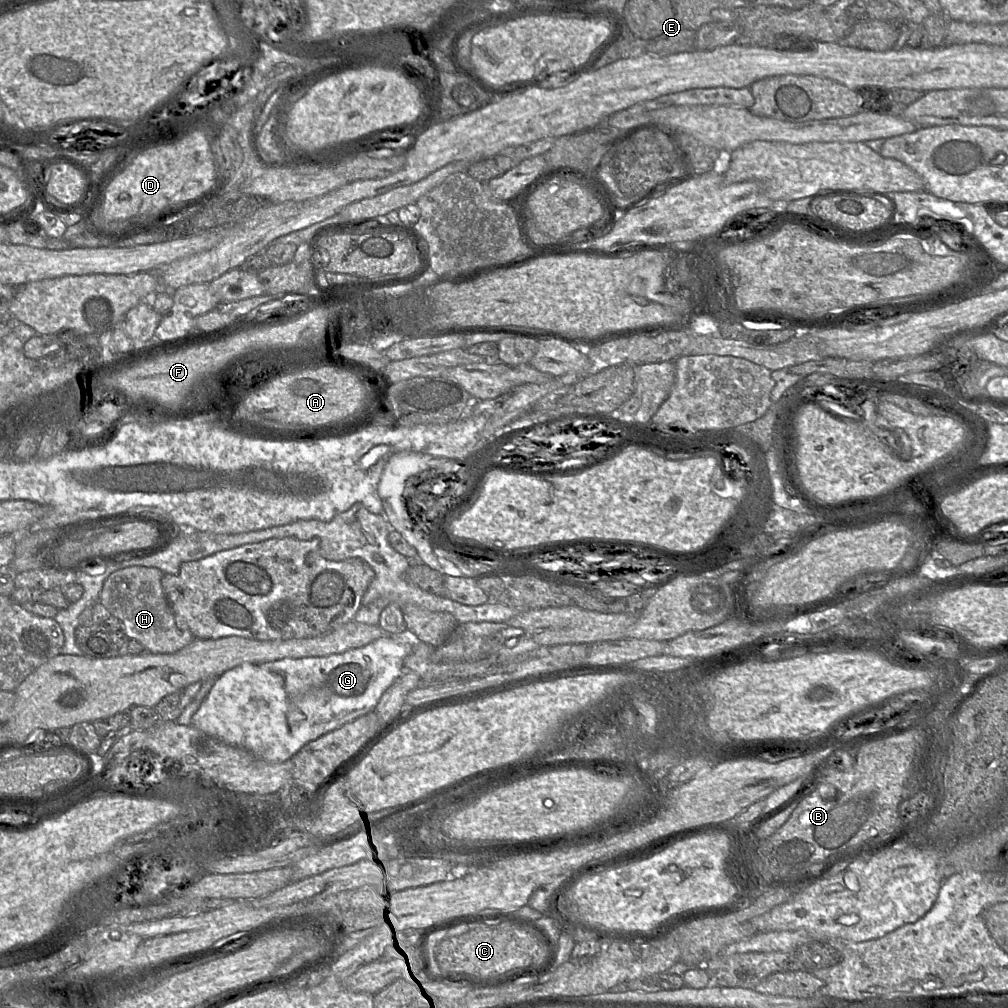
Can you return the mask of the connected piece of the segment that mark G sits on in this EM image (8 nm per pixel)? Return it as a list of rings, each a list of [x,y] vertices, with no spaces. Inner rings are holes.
[[[408,631],[402,634],[388,634],[388,636],[379,638],[363,647],[347,650],[339,654],[331,654],[323,657],[307,658],[284,658],[266,663],[244,663],[224,672],[216,681],[206,699],[201,704],[198,711],[192,718],[192,725],[205,732],[207,735],[215,737],[229,745],[243,748],[255,757],[265,760],[269,763],[282,763],[291,759],[308,742],[319,738],[320,736],[341,727],[342,725],[374,711],[376,705],[384,692],[400,676],[403,669],[405,657],[412,652],[412,642],[419,641]]]

